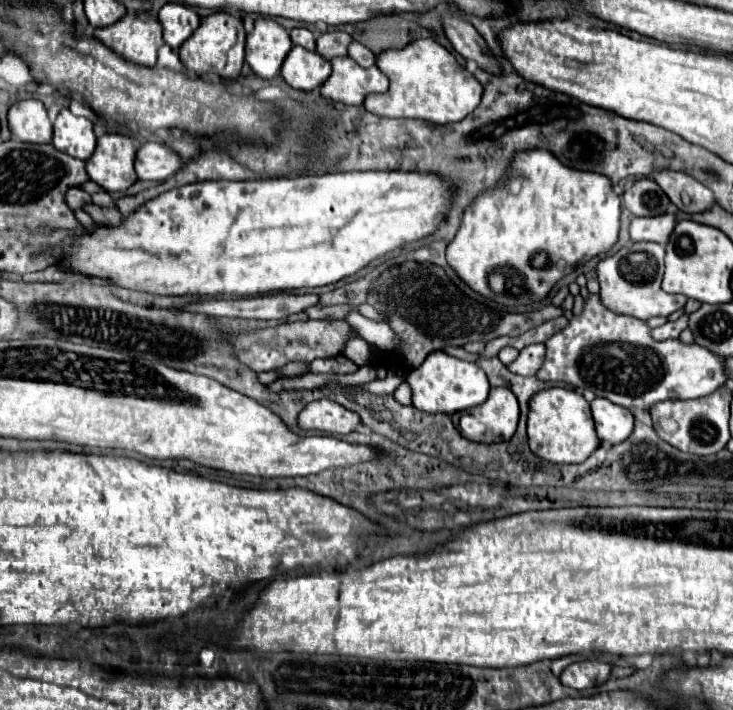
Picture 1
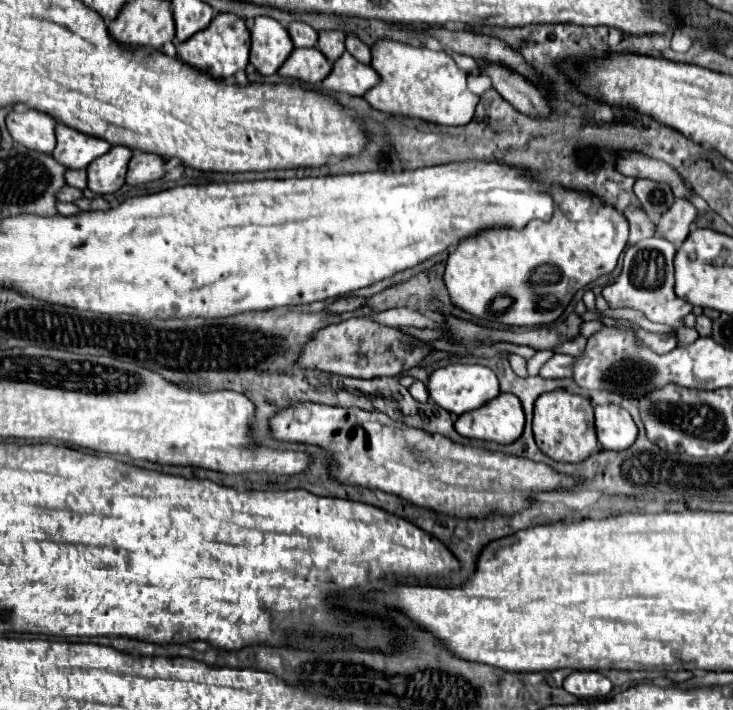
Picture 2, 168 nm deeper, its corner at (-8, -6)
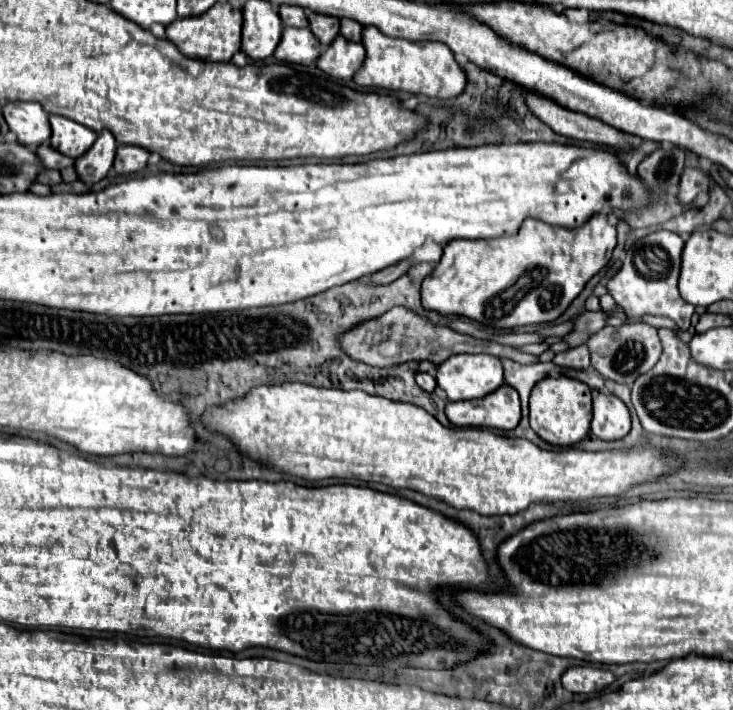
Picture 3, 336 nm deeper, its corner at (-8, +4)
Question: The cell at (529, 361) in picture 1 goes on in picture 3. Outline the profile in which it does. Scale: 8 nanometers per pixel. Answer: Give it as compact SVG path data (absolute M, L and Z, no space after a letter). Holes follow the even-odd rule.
M582 344L582 346L568 348L566 352L556 354L552 362L558 364L558 366L566 366L566 368L582 370L582 368L588 368L588 366L590 366L590 352L588 352L588 348Z

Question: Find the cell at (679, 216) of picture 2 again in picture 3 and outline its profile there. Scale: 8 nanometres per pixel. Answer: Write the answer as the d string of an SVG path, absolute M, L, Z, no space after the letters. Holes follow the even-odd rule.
M686 168L680 180L680 192L678 192L678 200L680 204L690 204L700 192L708 190L708 182L710 178L698 170L698 168Z

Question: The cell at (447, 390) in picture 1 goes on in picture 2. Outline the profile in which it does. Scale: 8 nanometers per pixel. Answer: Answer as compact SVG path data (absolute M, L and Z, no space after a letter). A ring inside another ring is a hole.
M448 364L448 366L432 372L430 382L428 382L428 392L436 404L440 404L444 410L460 416L460 414L476 410L482 404L486 404L488 400L496 398L500 394L500 388L498 388L496 374L486 366L480 366L480 364Z

